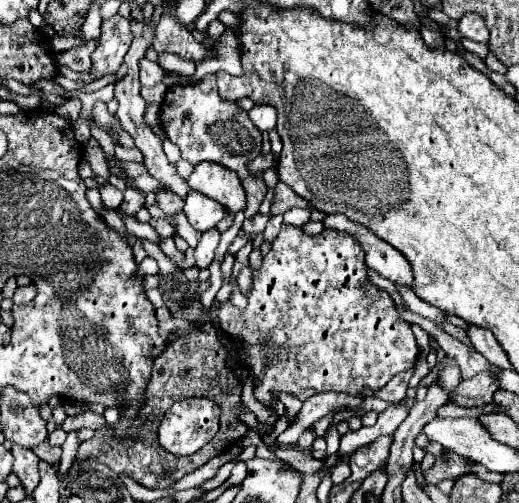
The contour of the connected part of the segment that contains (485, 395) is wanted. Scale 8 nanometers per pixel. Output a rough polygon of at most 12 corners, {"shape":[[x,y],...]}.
{"shape":[[492,373],[460,383],[456,401],[462,407],[484,407],[500,389]]}

